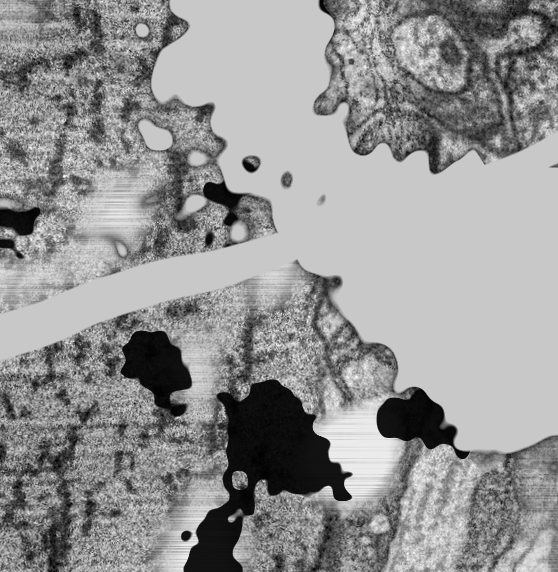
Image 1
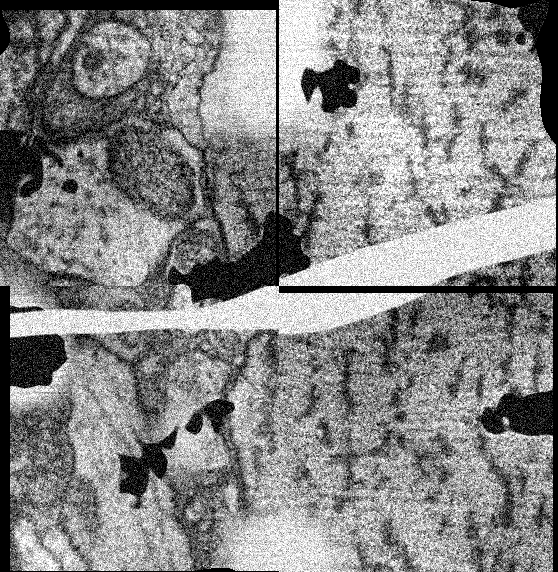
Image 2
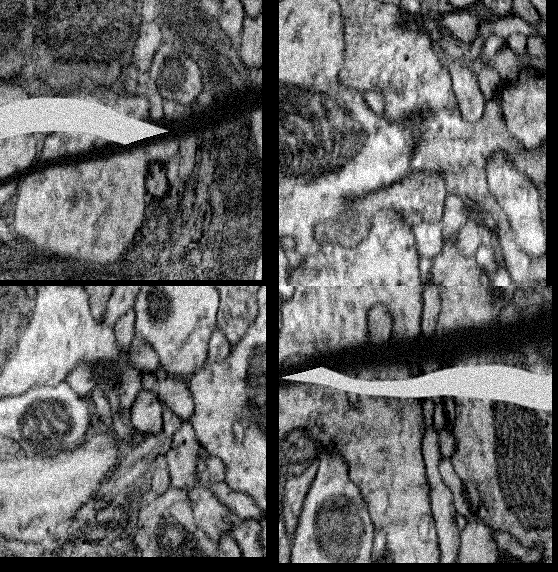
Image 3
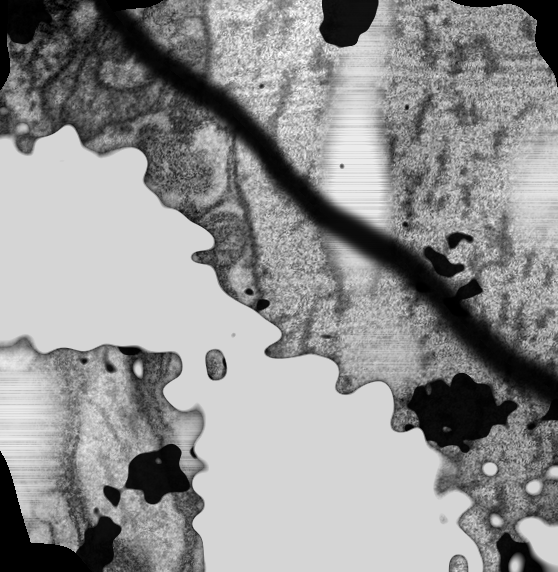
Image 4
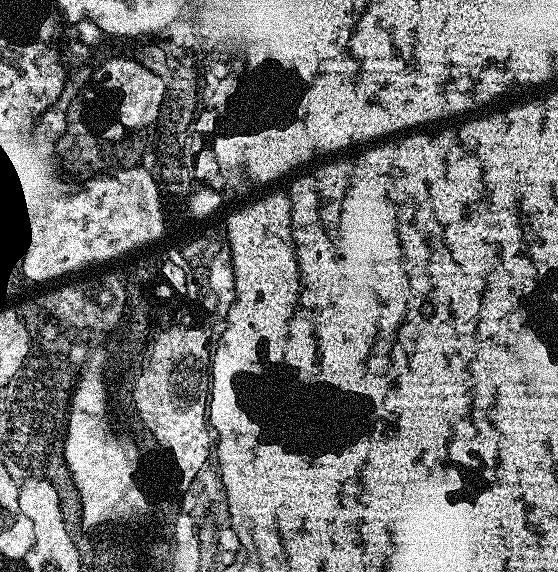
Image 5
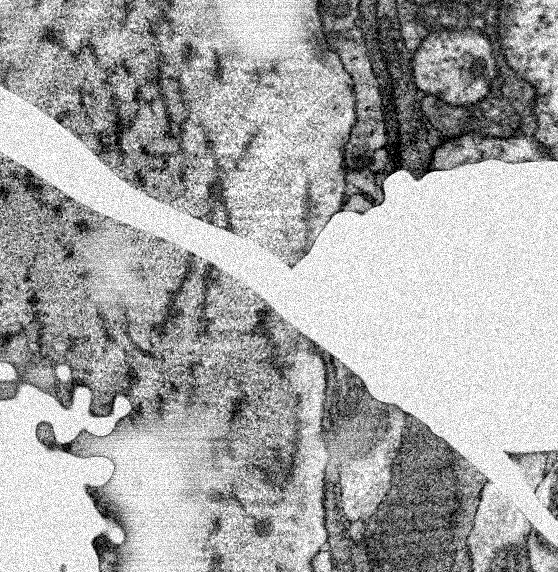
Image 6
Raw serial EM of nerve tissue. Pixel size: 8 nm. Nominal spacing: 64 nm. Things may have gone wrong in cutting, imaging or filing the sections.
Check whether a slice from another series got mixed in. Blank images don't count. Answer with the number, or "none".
3

